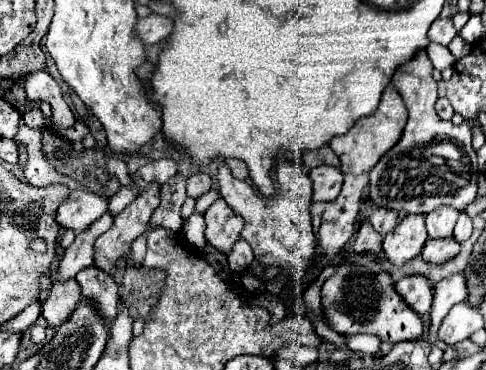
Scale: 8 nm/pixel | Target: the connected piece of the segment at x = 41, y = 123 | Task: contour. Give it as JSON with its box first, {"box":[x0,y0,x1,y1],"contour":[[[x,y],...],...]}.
{"box":[23,106,49,130],"contour":[[[37,106],[31,108],[27,114],[23,114],[23,120],[25,120],[27,126],[39,128],[39,130],[45,128],[45,126],[49,126],[49,120],[43,118],[43,114],[41,114],[41,110]]]}

